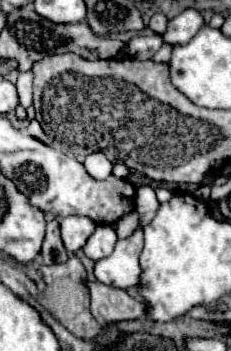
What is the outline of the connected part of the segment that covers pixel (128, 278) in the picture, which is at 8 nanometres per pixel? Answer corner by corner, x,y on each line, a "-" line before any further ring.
142,224
130,238
118,240
110,256
102,258
94,266
96,278
114,288
134,288
138,286
138,276
142,272
138,264
138,254
142,252

